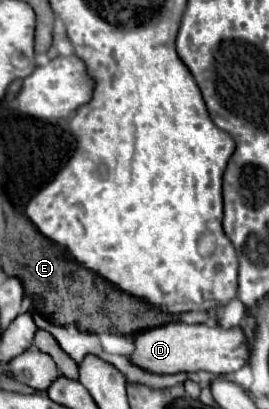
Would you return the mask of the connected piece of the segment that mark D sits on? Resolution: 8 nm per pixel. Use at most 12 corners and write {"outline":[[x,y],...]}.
{"outline":[[166,323],[134,337],[148,373],[238,371],[240,327]]}

